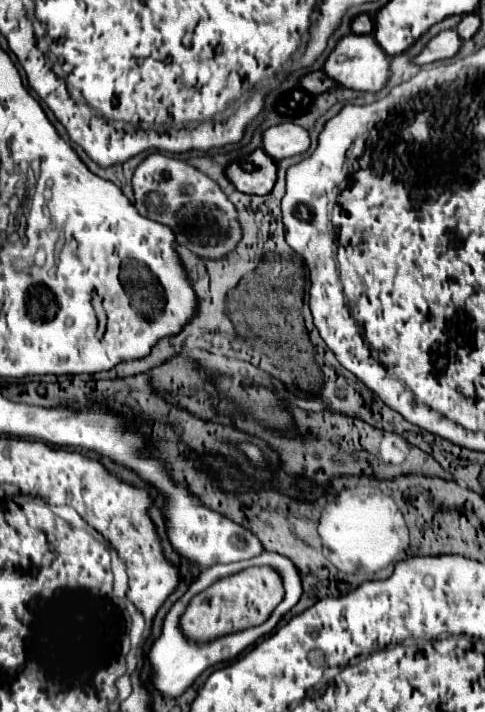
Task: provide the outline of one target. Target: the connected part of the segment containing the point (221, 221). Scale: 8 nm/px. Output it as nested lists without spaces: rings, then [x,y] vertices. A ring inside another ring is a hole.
[[[152,153],[134,171],[132,185],[136,195],[134,205],[140,215],[168,225],[174,231],[176,245],[190,249],[198,257],[222,259],[240,243],[242,227],[236,207],[228,201],[216,181],[192,167],[188,161],[162,153]],[[204,205],[208,205],[208,213],[204,213]]]

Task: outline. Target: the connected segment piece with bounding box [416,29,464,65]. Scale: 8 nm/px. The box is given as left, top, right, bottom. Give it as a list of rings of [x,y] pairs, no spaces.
[[[454,29],[442,31],[440,35],[436,35],[436,37],[426,45],[426,49],[418,55],[416,63],[422,65],[422,63],[434,63],[434,61],[450,59],[450,57],[458,55],[462,43],[464,43],[464,41],[458,37],[458,33],[456,33]]]

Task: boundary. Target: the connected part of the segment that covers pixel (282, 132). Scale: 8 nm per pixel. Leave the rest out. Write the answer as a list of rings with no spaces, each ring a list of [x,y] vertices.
[[[296,123],[274,125],[262,137],[262,149],[274,161],[282,161],[286,157],[306,153],[308,147],[310,147],[310,133],[308,133],[308,129],[304,129]]]

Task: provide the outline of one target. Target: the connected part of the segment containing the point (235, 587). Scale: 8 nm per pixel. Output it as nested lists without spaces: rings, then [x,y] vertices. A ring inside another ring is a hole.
[[[250,567],[238,575],[224,577],[202,593],[194,595],[186,607],[186,613],[182,613],[180,617],[180,631],[186,639],[198,643],[212,641],[228,633],[244,631],[248,627],[264,623],[264,619],[268,619],[268,615],[282,601],[282,597],[284,587],[276,571],[268,567]]]

